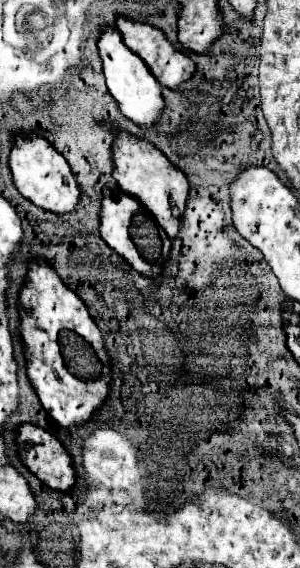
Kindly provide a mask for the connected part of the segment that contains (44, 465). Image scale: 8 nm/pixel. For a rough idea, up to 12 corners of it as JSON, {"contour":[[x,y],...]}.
{"contour":[[39,426],[17,430],[25,466],[49,488],[71,492],[73,458]]}

